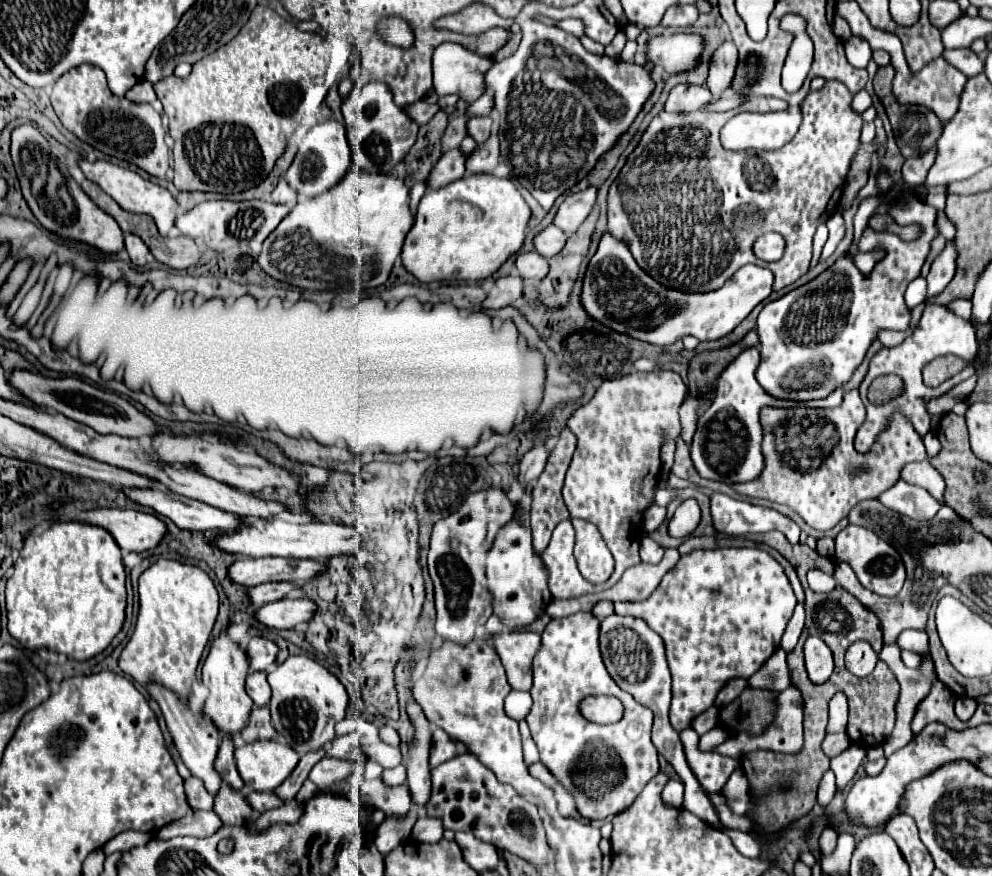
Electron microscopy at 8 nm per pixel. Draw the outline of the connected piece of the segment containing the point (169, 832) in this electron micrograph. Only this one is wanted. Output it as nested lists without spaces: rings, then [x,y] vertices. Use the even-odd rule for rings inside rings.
[[[190,811],[186,817],[162,827],[156,833],[156,839],[166,841],[178,835],[194,835],[194,837],[208,837],[222,827],[222,821],[214,811]]]

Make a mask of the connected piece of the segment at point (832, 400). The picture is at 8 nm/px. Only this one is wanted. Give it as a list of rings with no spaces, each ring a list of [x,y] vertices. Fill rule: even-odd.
[[[838,387],[827,398],[807,401],[803,405],[810,408],[835,408],[841,405],[843,394],[843,389]]]

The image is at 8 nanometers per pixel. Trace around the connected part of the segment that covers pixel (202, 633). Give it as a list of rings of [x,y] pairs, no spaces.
[[[160,559],[140,575],[138,593],[140,611],[136,629],[120,653],[118,665],[142,687],[156,681],[174,691],[180,701],[190,701],[198,661],[218,615],[218,591],[202,569]]]

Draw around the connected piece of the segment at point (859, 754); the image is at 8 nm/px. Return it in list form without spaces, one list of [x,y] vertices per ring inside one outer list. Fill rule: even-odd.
[[[850,745],[846,751],[842,751],[838,757],[830,761],[830,769],[836,775],[838,787],[844,787],[856,775],[856,769],[862,765],[862,759],[864,759],[864,749],[858,745]]]

